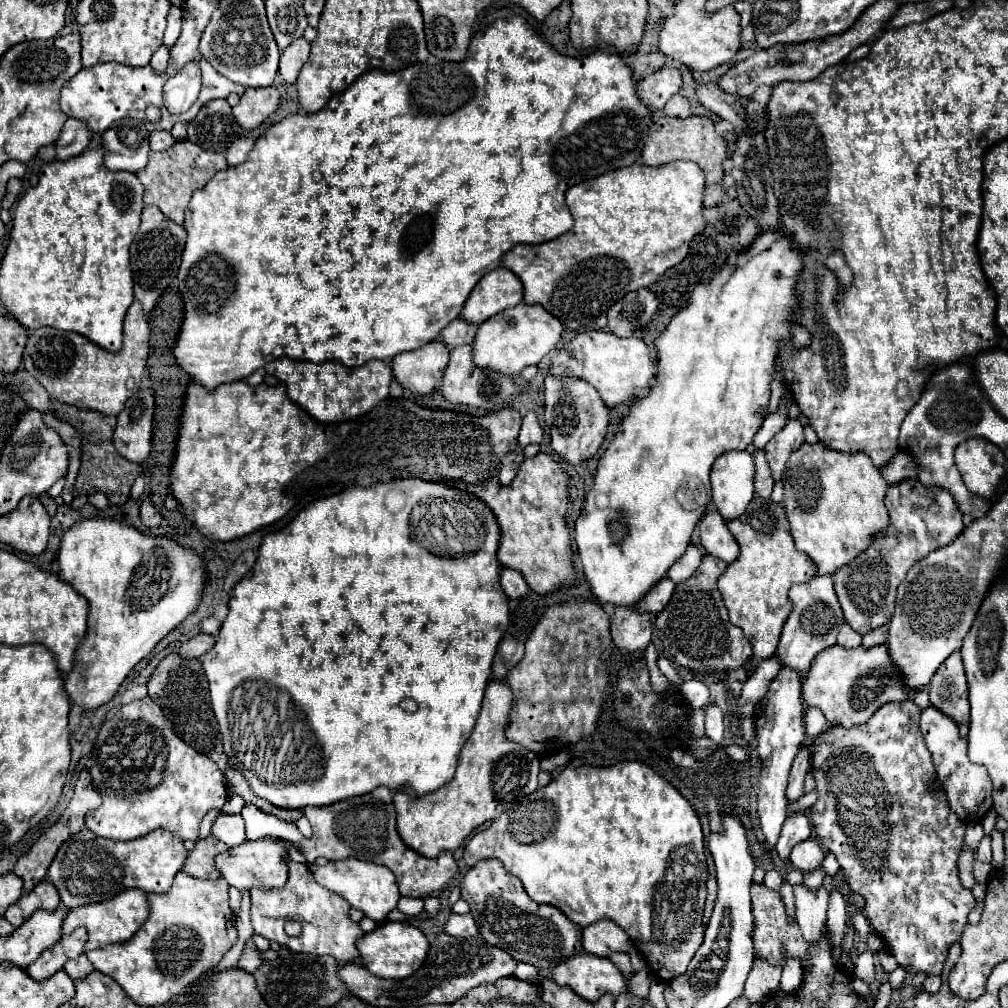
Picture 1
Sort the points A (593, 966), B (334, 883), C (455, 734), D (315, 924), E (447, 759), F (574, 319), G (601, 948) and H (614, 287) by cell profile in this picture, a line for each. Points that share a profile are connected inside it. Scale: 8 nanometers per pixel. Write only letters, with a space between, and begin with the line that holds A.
A
B
C E
D
F H
G

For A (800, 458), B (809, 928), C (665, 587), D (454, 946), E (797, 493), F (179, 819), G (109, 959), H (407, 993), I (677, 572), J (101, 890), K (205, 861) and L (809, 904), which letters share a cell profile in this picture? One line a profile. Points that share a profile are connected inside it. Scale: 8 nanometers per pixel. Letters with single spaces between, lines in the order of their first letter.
A E
B L
C
D H
F
G
I
J
K

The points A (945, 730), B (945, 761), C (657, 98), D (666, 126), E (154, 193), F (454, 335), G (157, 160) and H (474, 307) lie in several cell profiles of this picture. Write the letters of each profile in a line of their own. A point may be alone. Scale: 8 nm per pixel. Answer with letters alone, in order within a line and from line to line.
A B
C
D
E G
F
H

